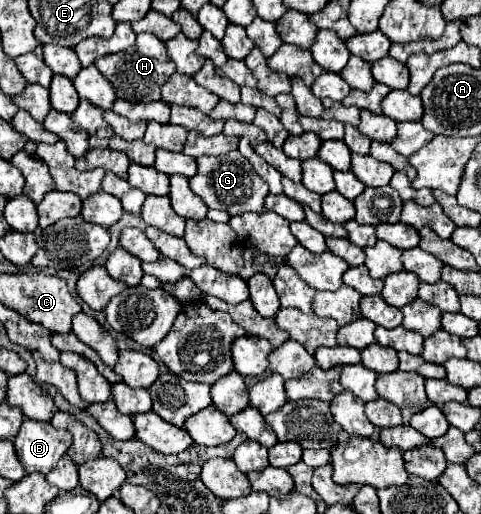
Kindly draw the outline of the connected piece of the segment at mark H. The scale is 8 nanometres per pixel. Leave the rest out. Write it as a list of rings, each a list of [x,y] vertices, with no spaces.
[[[151,33],[137,35],[137,41],[131,49],[123,53],[99,57],[95,65],[115,87],[117,99],[127,99],[131,103],[149,103],[149,101],[161,99],[161,87],[175,71],[175,63],[169,59],[165,43]]]

